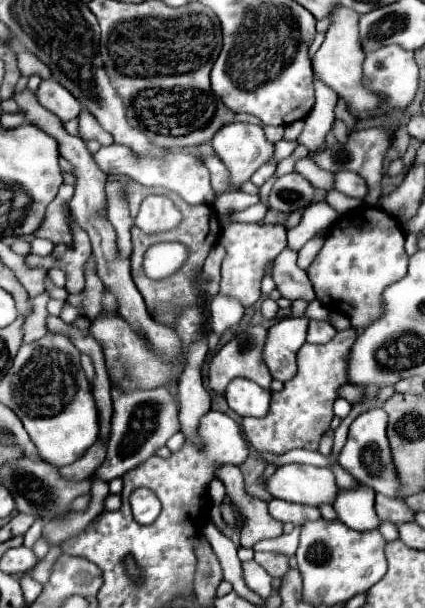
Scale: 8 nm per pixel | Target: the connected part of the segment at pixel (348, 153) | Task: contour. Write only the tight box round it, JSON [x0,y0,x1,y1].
[311,129,389,205]

